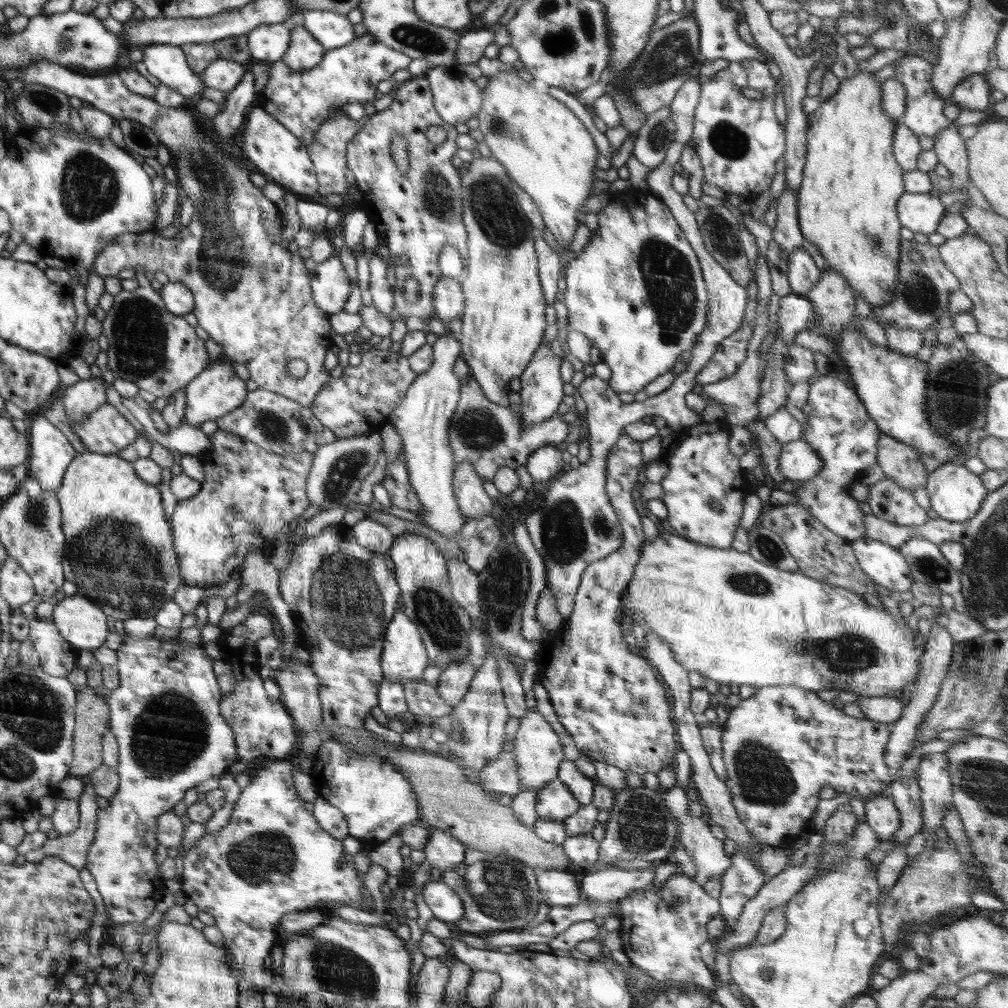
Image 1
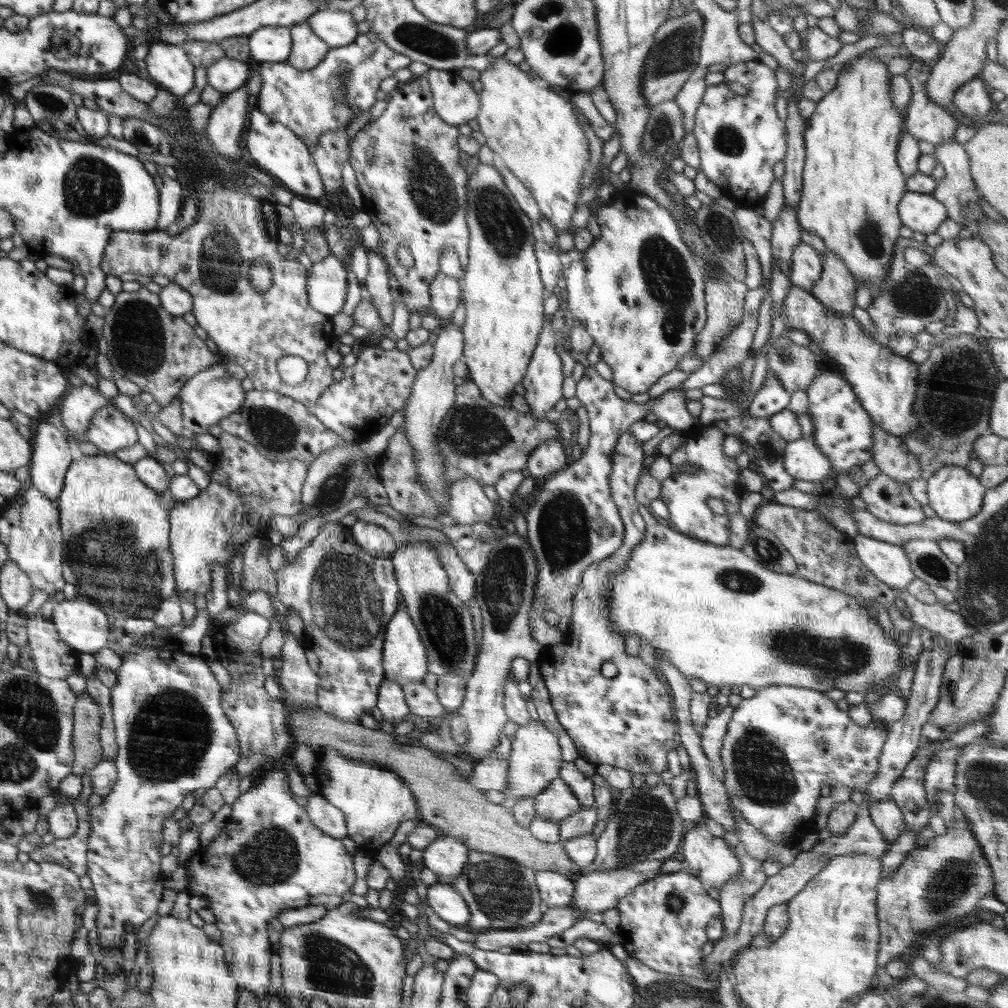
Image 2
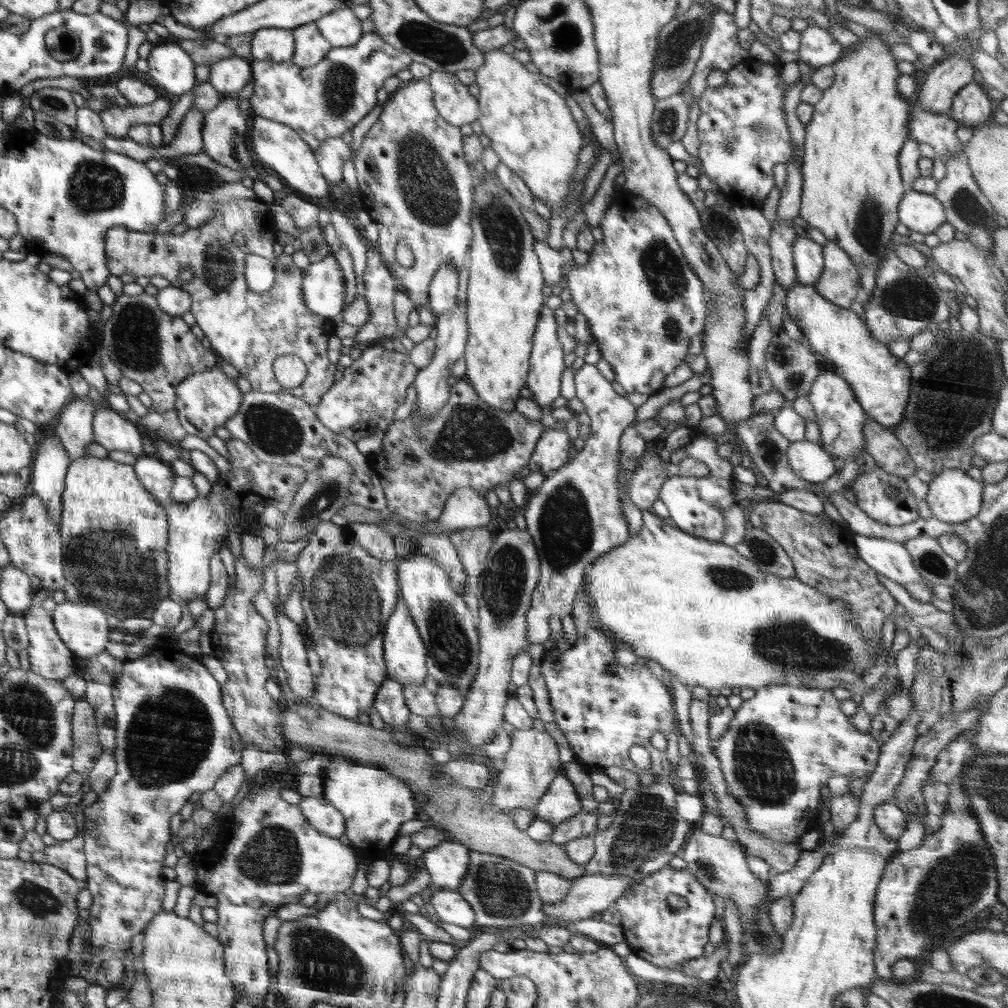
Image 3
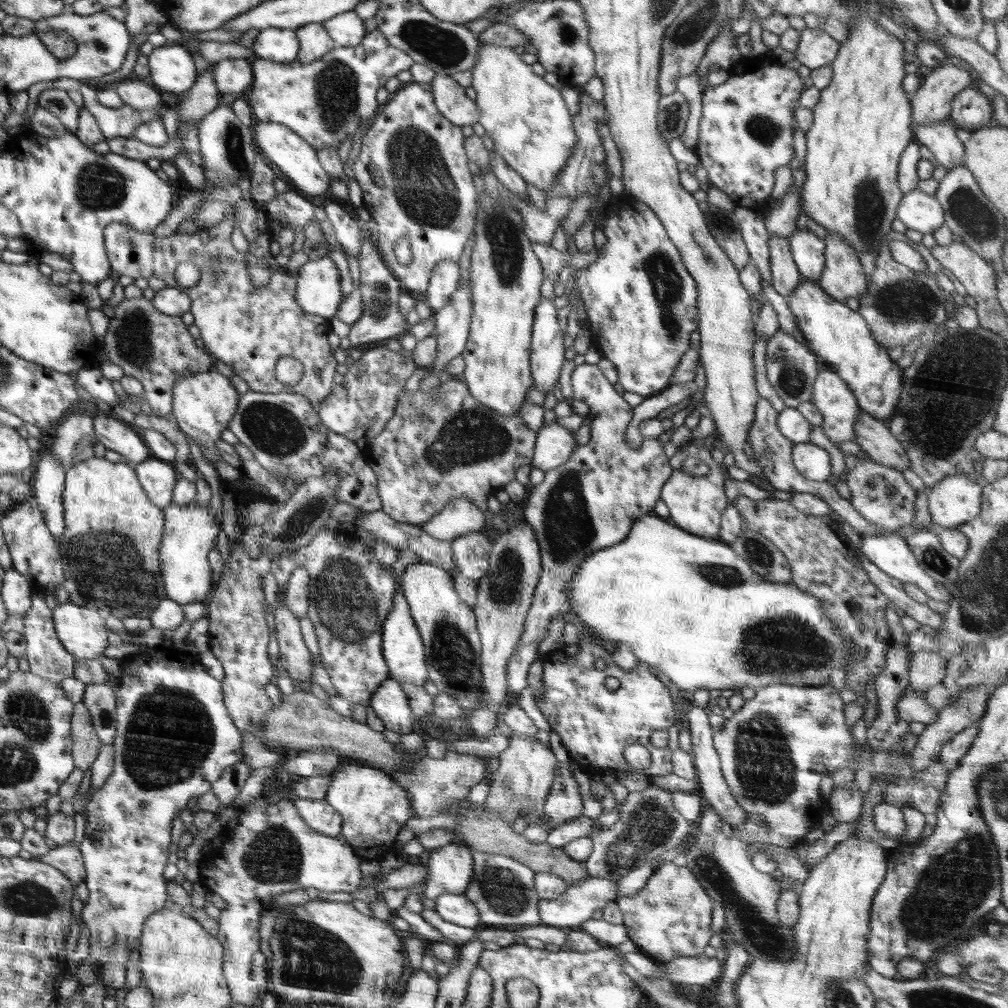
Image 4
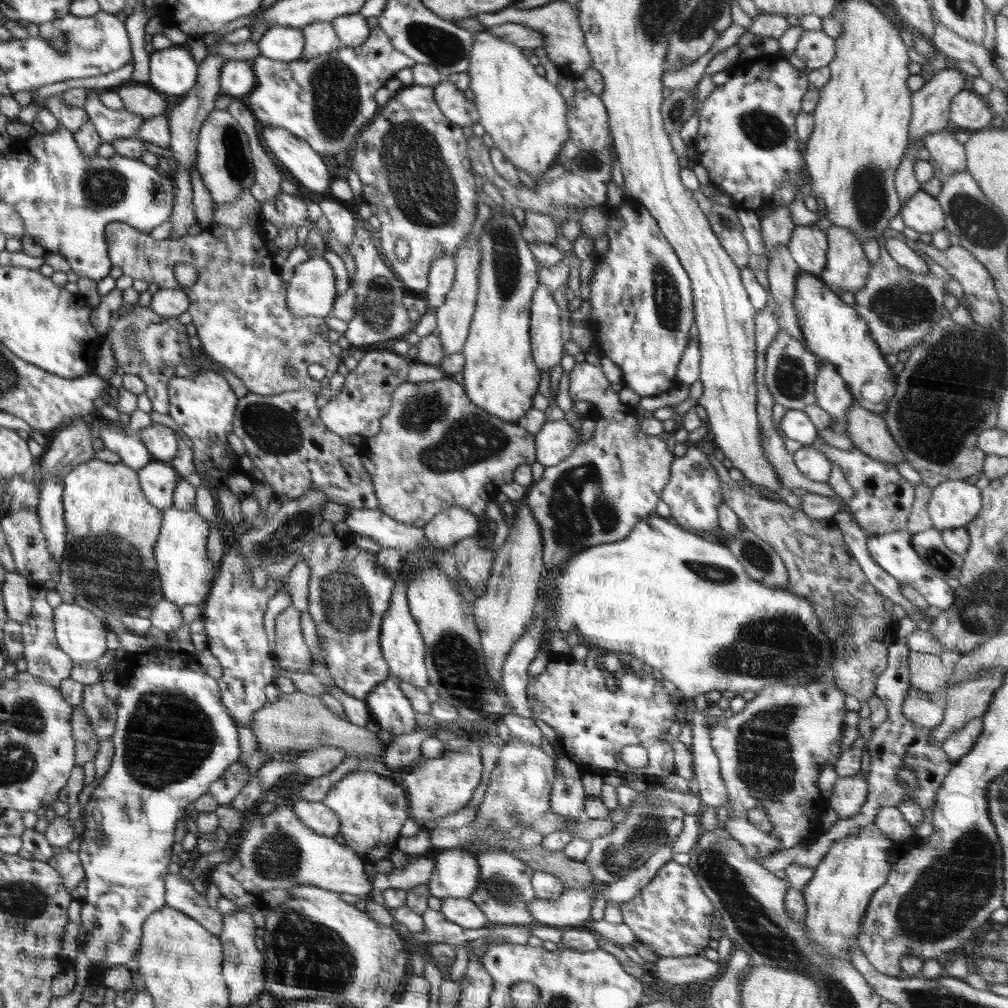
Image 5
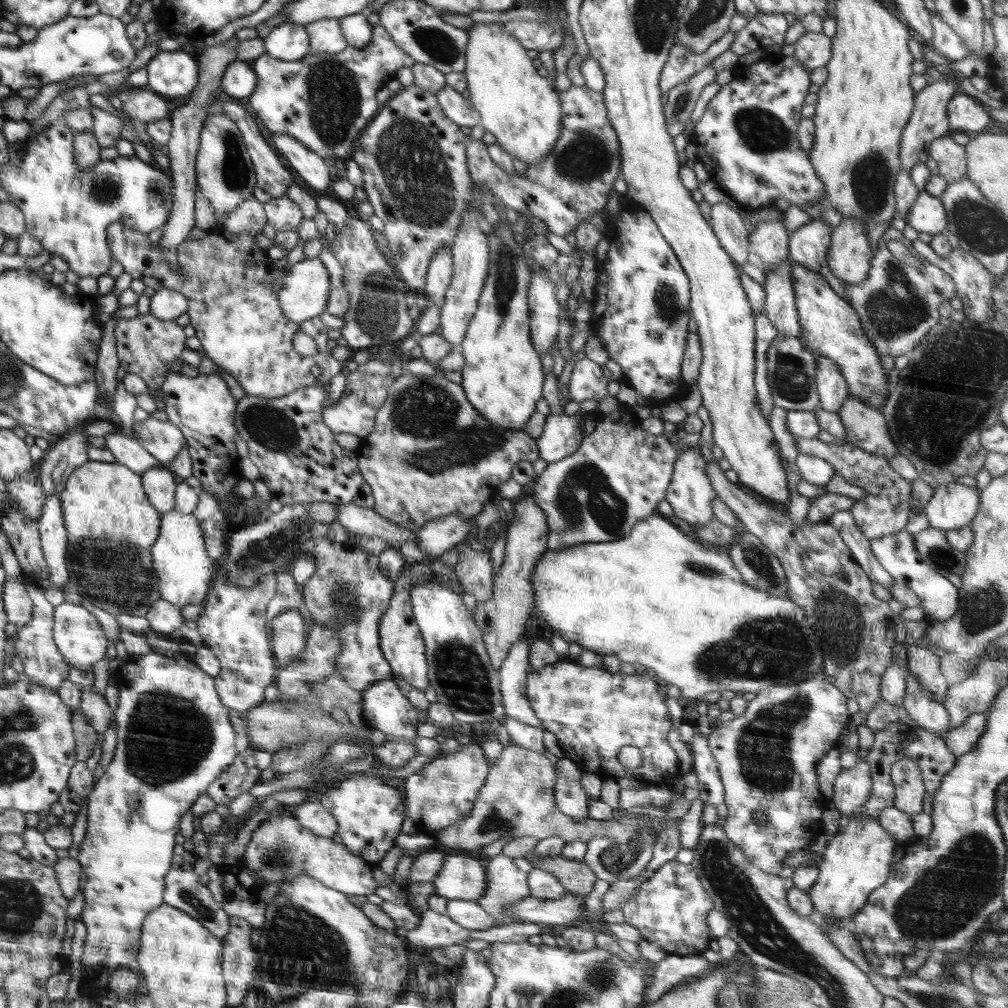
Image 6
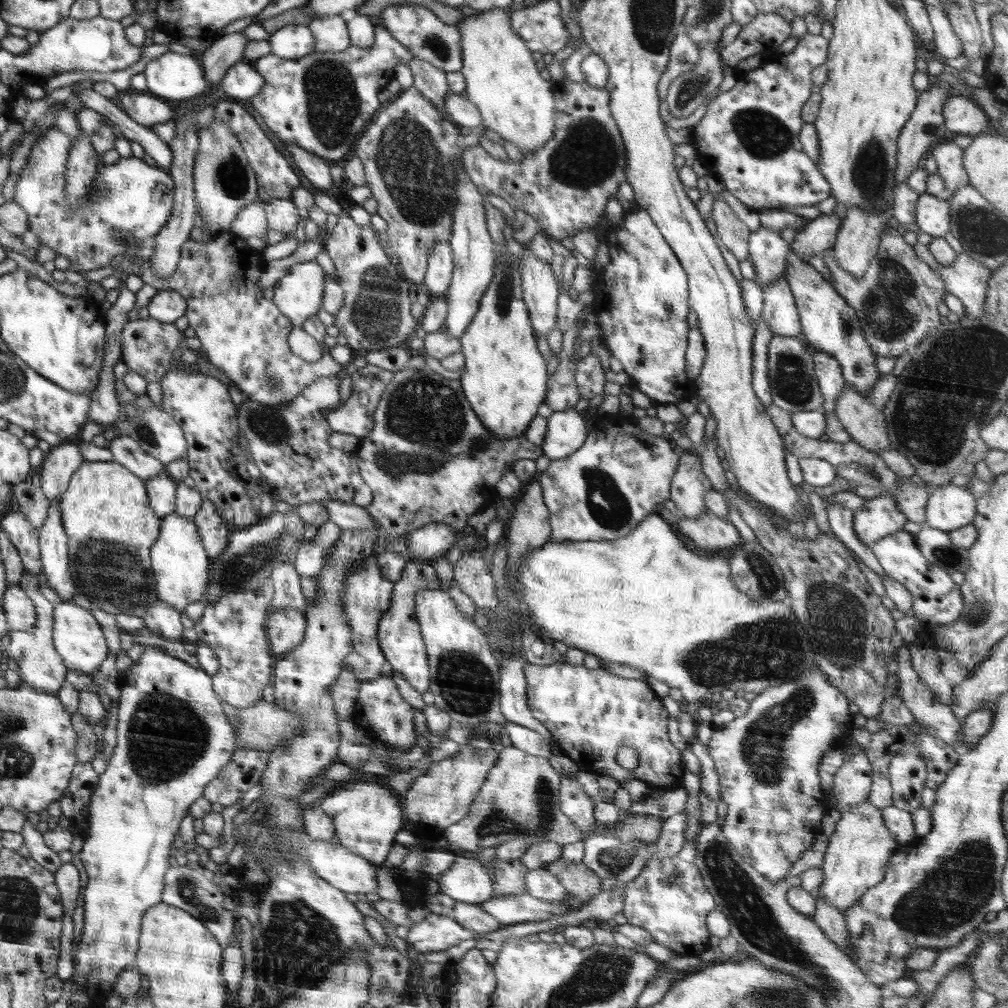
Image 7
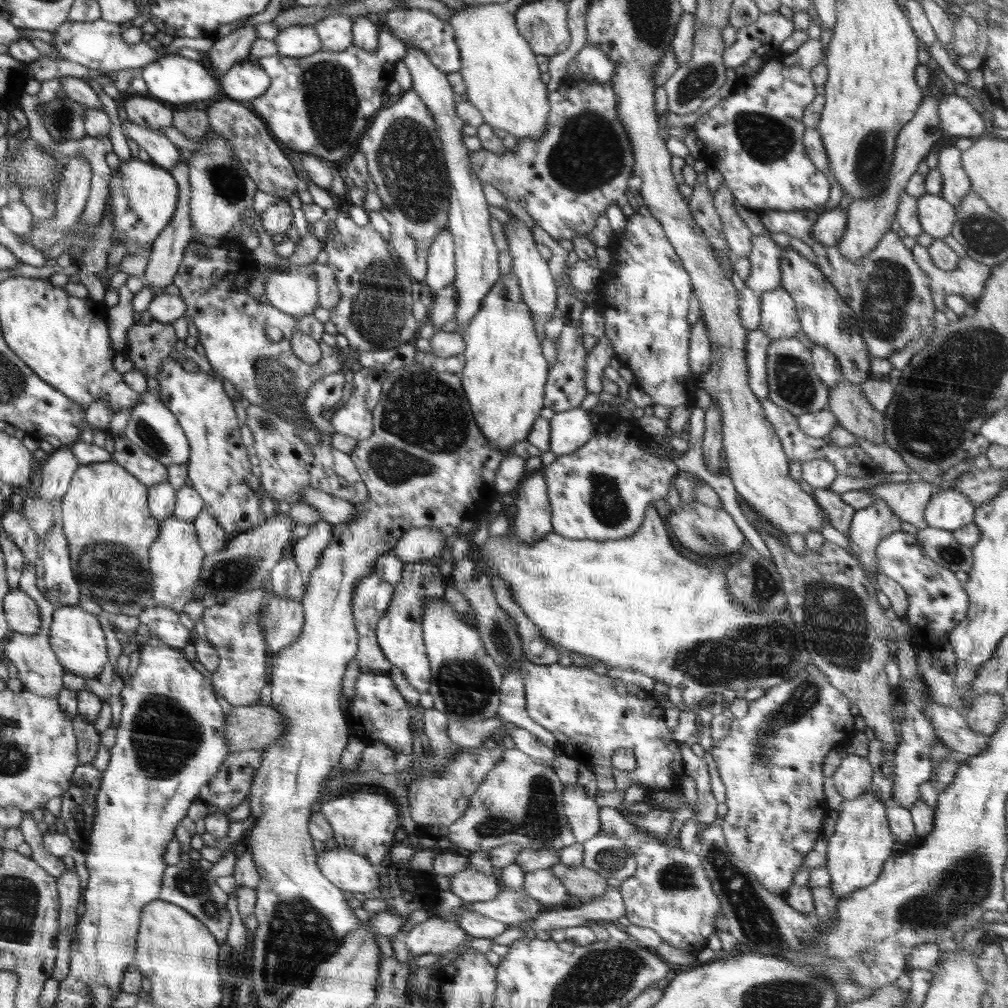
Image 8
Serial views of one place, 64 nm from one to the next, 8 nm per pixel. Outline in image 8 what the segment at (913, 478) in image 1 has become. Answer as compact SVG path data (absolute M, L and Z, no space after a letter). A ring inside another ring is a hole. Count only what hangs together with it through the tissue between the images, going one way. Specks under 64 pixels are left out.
M843 379L829 391L828 409L842 428L876 444L885 442L885 418L863 395L860 384Z

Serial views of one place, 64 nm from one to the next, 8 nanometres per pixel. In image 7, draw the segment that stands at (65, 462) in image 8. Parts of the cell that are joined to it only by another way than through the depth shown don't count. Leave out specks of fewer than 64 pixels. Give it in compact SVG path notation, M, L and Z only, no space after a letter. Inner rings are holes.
M62 441L52 446L45 454L41 477L41 489L44 496L52 502L59 503L64 491L68 488L71 476L85 461L78 441Z

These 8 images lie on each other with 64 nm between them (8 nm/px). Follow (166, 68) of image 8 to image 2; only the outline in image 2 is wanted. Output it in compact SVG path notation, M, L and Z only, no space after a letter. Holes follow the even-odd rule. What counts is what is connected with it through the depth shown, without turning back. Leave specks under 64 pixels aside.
M150 44L144 64L157 87L179 98L183 98L195 87L194 64L181 45Z

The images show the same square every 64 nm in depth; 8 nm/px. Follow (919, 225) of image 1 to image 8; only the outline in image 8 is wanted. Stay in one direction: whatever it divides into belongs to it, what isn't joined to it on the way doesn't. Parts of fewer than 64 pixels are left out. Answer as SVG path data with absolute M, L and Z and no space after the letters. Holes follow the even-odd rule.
M923 194L917 198L918 219L922 230L935 239L950 234L956 222L956 210L947 200L935 194Z

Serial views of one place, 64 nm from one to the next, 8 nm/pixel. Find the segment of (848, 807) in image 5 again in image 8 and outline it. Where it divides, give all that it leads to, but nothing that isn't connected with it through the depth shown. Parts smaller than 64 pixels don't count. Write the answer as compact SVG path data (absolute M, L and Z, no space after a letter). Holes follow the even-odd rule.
M845 754L831 777L834 779L834 788L838 794L848 801L862 796L869 790L872 775L872 765L867 757Z

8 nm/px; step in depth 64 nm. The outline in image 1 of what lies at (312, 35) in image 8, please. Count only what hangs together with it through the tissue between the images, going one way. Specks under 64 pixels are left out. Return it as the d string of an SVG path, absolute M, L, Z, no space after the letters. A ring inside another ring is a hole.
M285 23L256 26L247 34L247 45L255 62L274 63L286 54L290 37L290 25Z

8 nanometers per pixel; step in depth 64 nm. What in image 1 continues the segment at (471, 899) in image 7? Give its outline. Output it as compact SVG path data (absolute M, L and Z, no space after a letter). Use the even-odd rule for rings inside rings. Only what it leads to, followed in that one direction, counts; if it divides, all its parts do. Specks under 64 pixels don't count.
M434 827L434 830L430 830L430 838L428 838L428 844L425 845L423 851L425 860L432 867L439 868L444 872L453 869L464 860L466 849L467 846L456 838L452 838L450 834Z

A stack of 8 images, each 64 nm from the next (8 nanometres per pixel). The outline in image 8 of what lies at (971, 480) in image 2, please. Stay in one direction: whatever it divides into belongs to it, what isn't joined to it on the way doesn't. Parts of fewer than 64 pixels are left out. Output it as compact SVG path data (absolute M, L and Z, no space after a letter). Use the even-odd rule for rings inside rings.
M949 488L935 492L925 508L925 519L930 527L958 530L973 522L975 506L958 489Z

